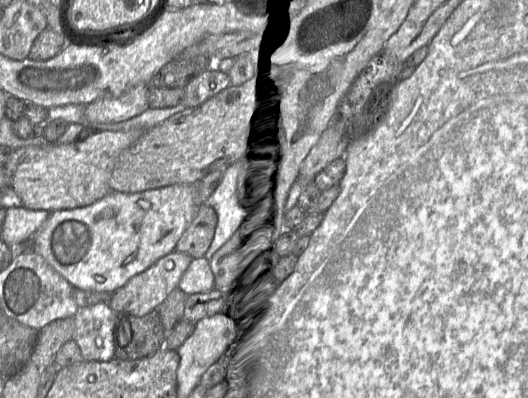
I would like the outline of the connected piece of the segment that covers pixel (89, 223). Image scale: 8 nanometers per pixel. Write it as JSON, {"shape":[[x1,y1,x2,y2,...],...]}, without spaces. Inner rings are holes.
{"shape":[[174,184,136,193,110,191,89,206,51,212,33,237,32,251,40,254,73,287,84,291,113,293,132,277,173,252,199,207,194,201,192,184]]}

